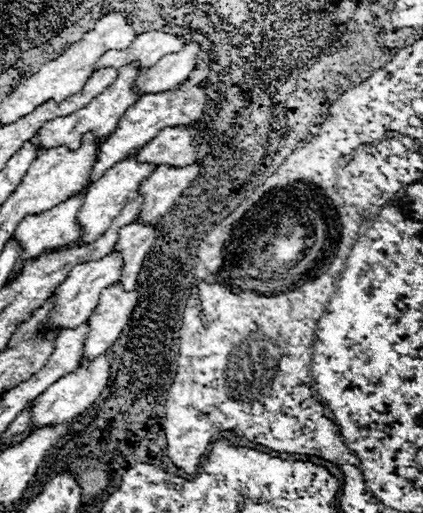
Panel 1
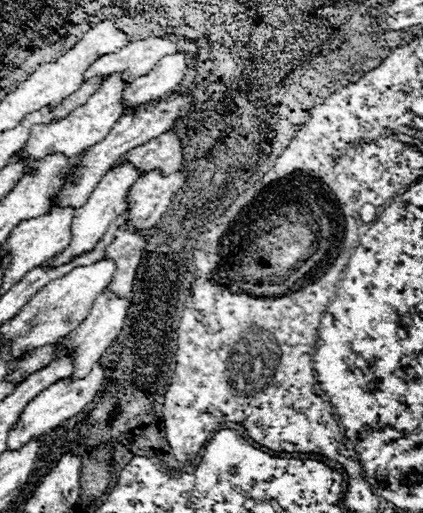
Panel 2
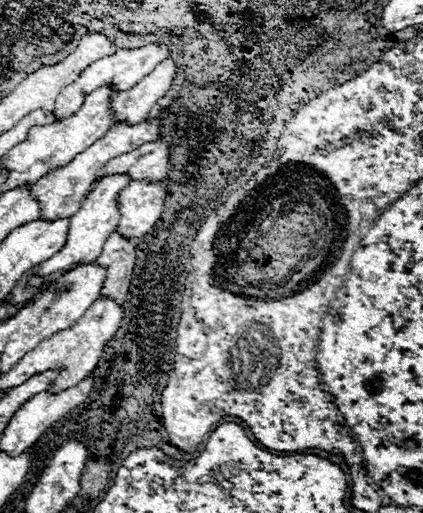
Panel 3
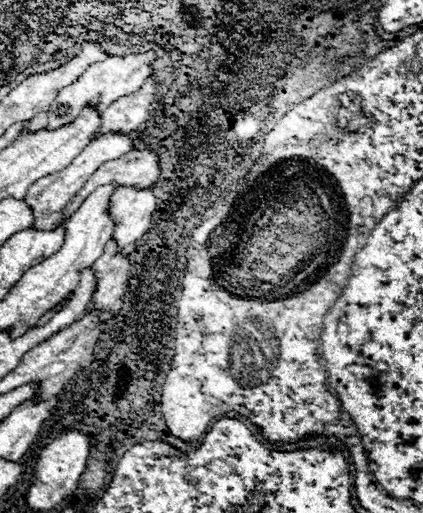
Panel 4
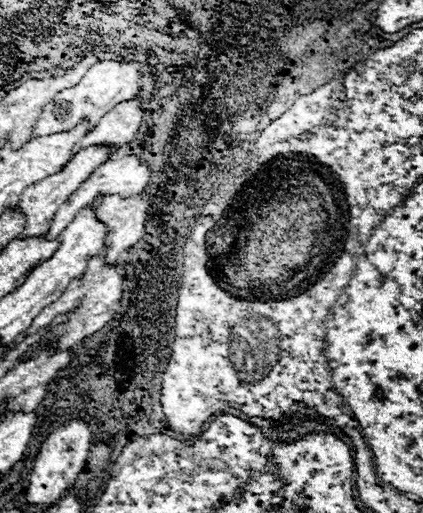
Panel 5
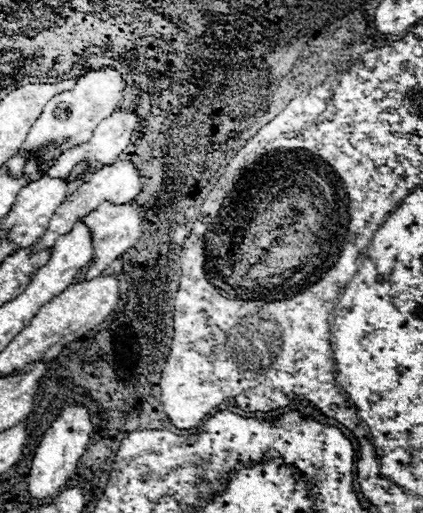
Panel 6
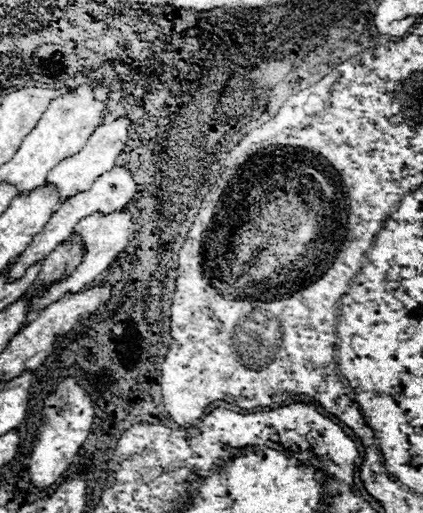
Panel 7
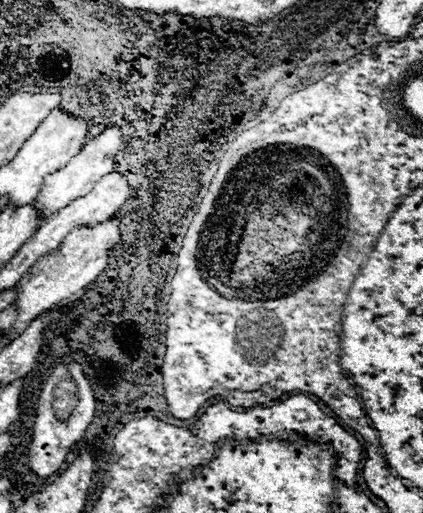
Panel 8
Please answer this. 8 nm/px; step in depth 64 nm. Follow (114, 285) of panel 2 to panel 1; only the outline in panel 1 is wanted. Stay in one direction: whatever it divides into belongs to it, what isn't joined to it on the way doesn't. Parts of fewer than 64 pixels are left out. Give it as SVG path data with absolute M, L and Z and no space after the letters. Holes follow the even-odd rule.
M138 220L120 230L118 246L114 246L114 250L122 252L124 256L124 268L122 268L120 282L124 284L126 290L132 290L136 286L138 272L144 264L146 254L152 250L158 234L160 232L154 224L144 224Z

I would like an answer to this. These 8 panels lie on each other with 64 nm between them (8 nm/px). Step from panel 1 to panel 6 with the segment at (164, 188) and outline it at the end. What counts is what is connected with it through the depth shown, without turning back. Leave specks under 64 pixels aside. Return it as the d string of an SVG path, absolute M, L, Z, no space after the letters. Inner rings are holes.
M102 202L96 210L92 210L86 218L86 224L94 232L94 266L88 270L88 278L98 276L102 270L106 270L120 254L124 254L128 248L132 248L138 238L142 236L142 214L138 204L126 202L126 204L112 204Z

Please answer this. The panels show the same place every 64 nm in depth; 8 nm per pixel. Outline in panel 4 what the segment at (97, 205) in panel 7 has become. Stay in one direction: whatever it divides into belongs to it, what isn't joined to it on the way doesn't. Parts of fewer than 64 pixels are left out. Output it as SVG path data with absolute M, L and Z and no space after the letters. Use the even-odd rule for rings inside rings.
M150 148L144 150L132 150L116 160L110 160L106 164L102 164L86 182L86 186L74 196L74 200L66 206L66 218L62 218L58 224L66 222L72 212L76 212L76 208L82 204L82 200L86 200L86 196L90 192L94 192L94 188L108 184L108 182L118 182L120 186L138 186L138 188L148 188L152 186L160 176L160 162L158 162L158 154Z

